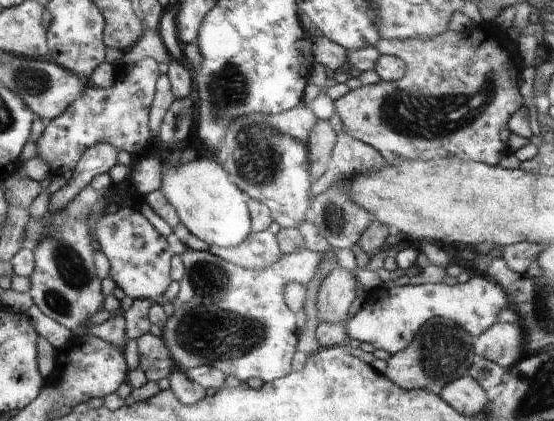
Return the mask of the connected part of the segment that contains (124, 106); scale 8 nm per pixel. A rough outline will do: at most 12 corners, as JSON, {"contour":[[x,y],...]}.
{"contour":[[161,62],[89,86],[37,140],[52,175],[109,142],[141,157]]}

